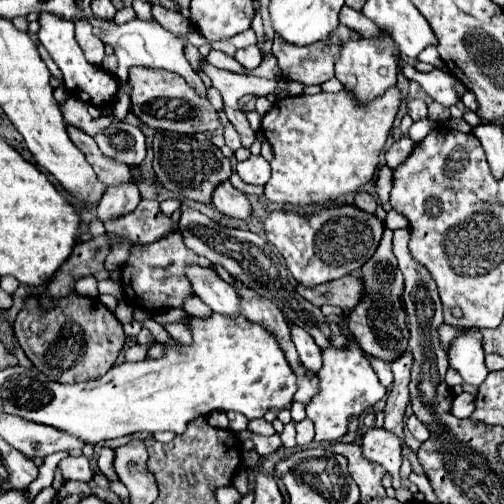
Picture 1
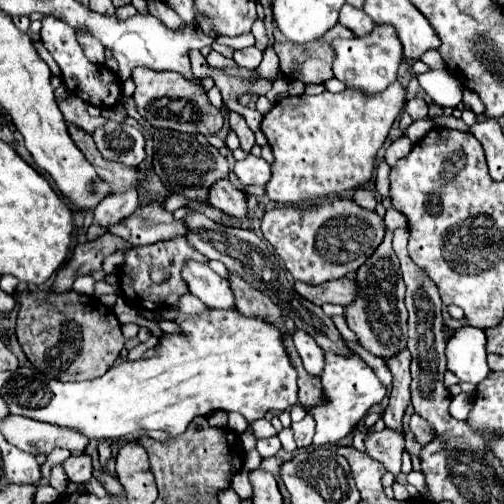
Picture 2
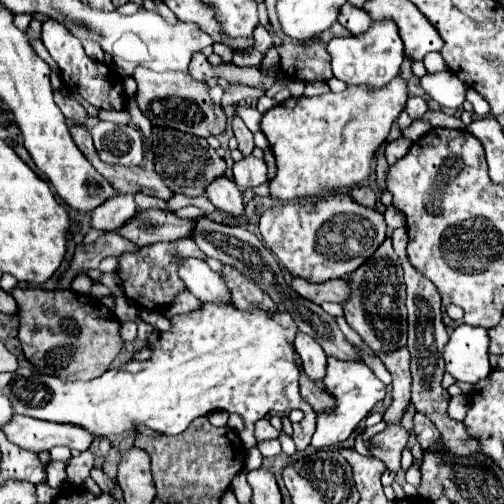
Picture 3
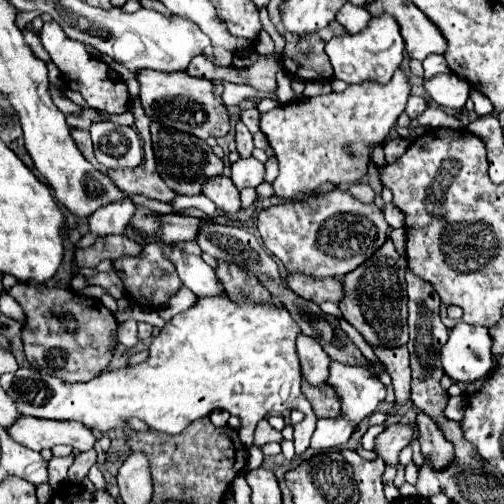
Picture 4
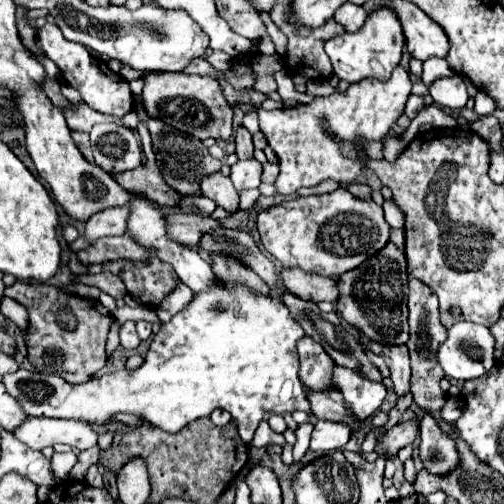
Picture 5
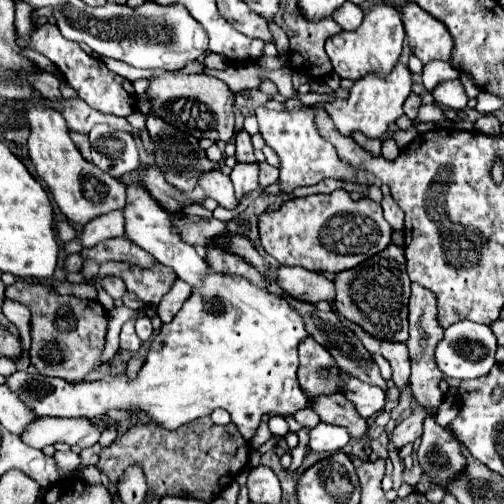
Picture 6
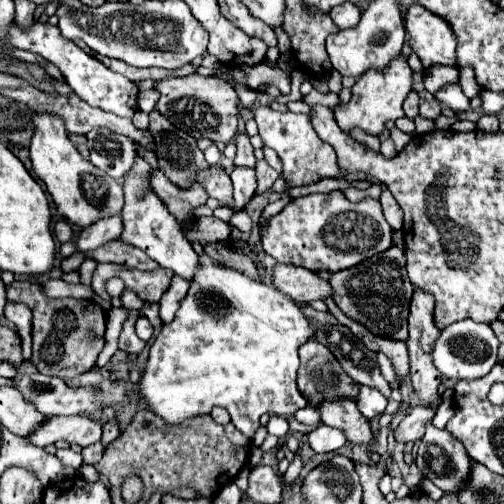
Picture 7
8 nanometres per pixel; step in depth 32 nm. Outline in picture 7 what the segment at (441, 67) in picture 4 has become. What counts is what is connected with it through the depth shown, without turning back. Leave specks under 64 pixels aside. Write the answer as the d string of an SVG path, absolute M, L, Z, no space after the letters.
M434 66L434 68L436 68L436 72L430 72L430 78L424 76L424 86L432 96L438 90L458 82L458 70L456 68L448 68L448 70L440 70L440 66Z

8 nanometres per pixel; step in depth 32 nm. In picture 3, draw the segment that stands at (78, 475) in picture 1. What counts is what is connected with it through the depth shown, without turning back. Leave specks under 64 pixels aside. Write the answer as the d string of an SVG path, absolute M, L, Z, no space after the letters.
M90 450L88 452L80 452L78 456L70 458L70 464L68 464L68 480L80 486L90 476L92 466L94 466L94 454Z

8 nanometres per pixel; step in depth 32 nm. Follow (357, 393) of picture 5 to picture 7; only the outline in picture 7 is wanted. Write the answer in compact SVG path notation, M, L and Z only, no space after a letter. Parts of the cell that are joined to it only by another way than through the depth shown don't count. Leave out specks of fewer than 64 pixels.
M358 384L360 388L360 398L358 398L358 410L368 418L368 420L374 420L378 418L380 414L384 414L386 410L386 404L388 400L376 390L376 388L370 388L370 386L362 386Z

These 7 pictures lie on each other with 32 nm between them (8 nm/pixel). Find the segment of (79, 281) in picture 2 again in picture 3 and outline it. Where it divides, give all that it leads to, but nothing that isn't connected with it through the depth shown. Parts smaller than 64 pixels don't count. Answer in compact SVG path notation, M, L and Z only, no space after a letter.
M80 274L80 276L76 276L76 278L72 280L72 290L78 292L78 294L86 294L92 284L94 284L94 282L92 282L86 274Z

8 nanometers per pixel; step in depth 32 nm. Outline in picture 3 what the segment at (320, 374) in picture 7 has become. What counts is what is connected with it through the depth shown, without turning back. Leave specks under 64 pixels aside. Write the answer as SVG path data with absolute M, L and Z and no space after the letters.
M298 332L296 340L294 340L296 352L302 360L302 370L306 372L306 376L310 380L322 380L324 372L326 372L326 354L322 352L320 344L316 344L316 340L312 340L312 336Z

